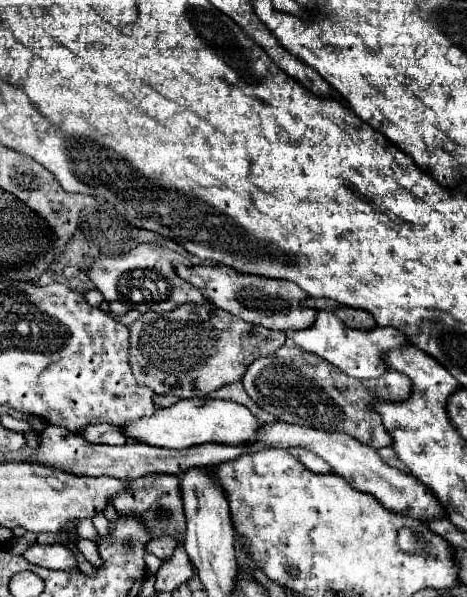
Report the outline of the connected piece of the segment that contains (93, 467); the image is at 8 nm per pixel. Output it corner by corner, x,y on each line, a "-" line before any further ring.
47,426
47,430
41,432
41,444
37,446
35,454
27,462
51,466
69,474
77,476
113,476
113,478
127,478
135,480
145,474
173,474
181,476
189,468
197,466
215,466
227,460
235,460
241,456
243,450
235,450
231,446
215,446
215,444
203,444
203,446
191,446
187,450
167,450
147,444
125,444
125,446
105,446
105,444
93,444
83,440
83,436
69,432
61,426

